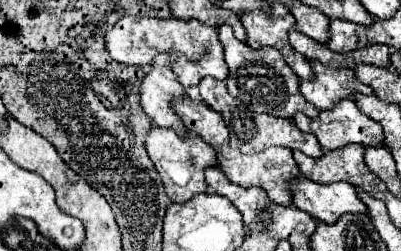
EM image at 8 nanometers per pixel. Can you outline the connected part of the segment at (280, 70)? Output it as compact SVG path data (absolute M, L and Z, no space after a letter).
M220 25L220 43L224 47L224 59L230 69L230 77L226 81L232 97L244 101L256 113L268 113L282 119L292 119L298 111L308 115L310 119L318 117L318 109L304 99L300 93L300 79L292 73L292 69L284 63L282 55L276 49L252 49L250 45L238 41L230 29L230 25Z

